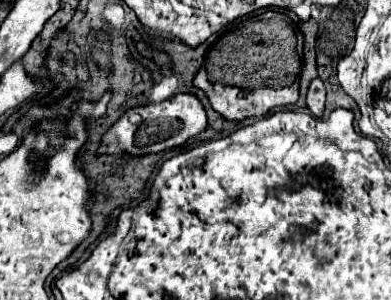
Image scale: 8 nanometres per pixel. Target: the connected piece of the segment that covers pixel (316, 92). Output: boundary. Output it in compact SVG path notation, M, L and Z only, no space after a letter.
M319 78L311 80L309 90L307 90L307 108L313 112L313 116L321 116L325 108L325 86Z

